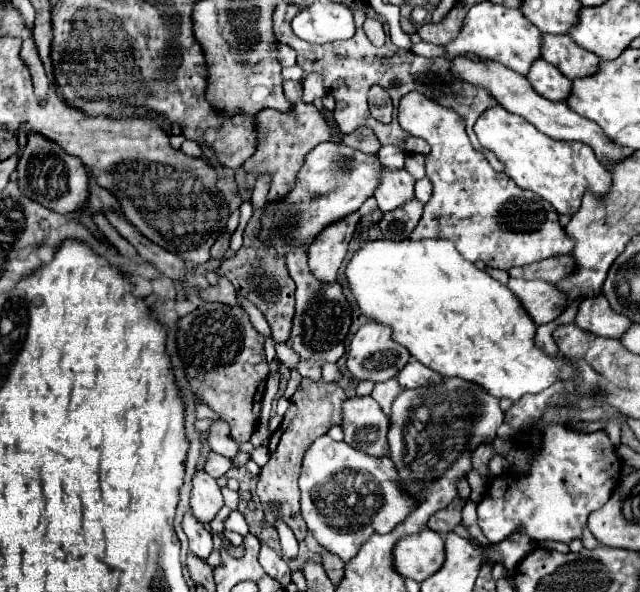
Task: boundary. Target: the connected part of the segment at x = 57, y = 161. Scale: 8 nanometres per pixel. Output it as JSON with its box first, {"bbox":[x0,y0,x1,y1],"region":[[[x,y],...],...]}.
{"bbox":[17,132,87,214],"region":[[[31,132],[17,162],[19,190],[33,202],[59,214],[73,214],[77,206],[85,206],[87,198],[87,168],[77,156],[69,156],[57,142],[51,142],[39,132]]]}

